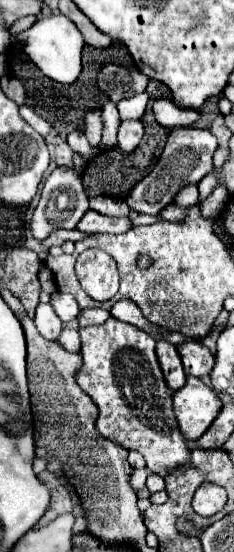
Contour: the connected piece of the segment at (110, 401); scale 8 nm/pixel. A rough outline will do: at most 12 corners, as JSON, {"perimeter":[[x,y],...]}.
{"perimeter":[[115,318],[79,330],[99,434],[169,476],[191,450],[155,340]]}

